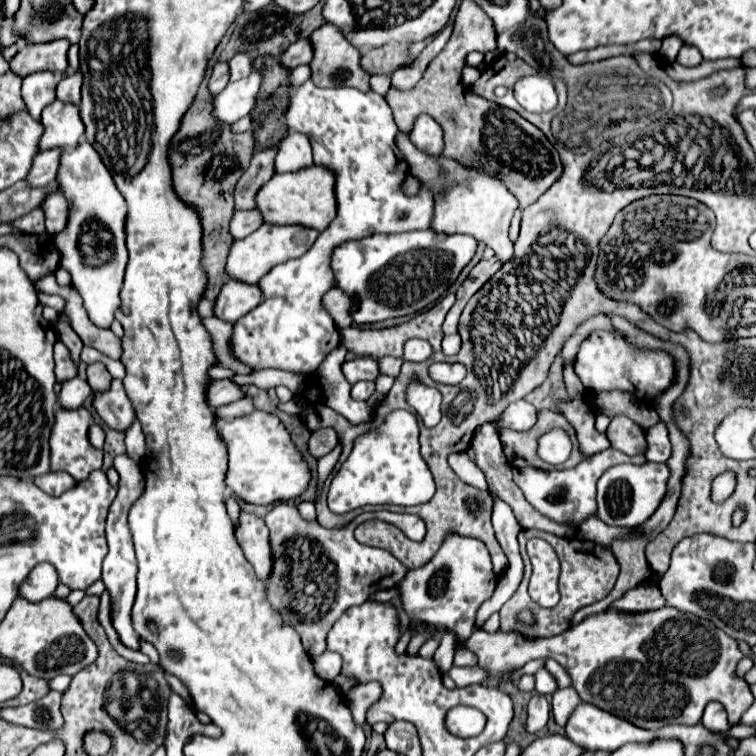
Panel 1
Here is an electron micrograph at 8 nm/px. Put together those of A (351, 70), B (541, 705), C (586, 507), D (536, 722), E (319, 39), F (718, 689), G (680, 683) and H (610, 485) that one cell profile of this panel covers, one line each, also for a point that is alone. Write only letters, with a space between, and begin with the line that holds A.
A E
B D
C
F G
H

